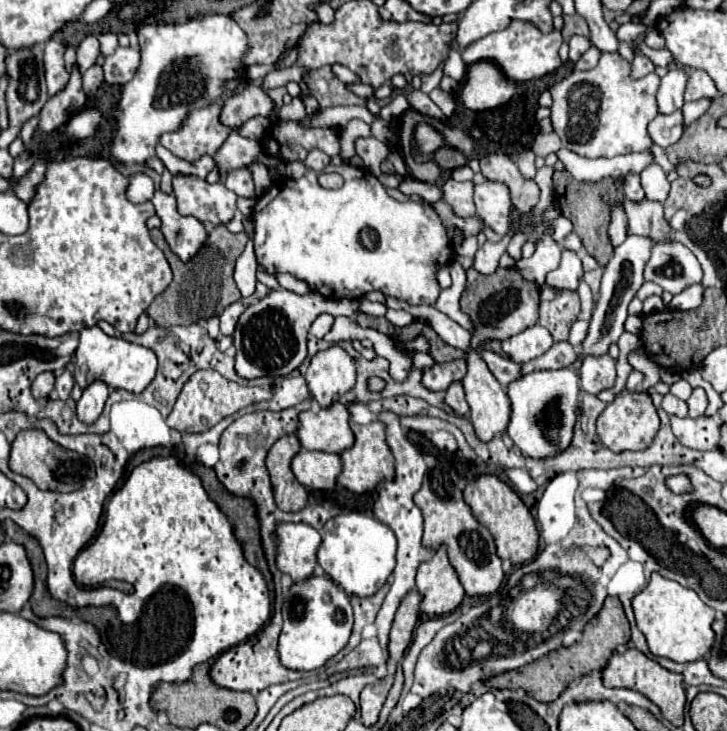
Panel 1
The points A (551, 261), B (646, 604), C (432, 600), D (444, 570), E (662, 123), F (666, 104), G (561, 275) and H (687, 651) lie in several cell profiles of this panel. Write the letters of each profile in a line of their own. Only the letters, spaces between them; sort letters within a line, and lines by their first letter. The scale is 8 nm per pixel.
A
B H
C D
E
F
G

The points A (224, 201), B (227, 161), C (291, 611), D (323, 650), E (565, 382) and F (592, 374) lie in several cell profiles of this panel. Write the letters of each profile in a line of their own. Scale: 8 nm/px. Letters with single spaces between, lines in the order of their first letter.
A
B
C D
E
F

